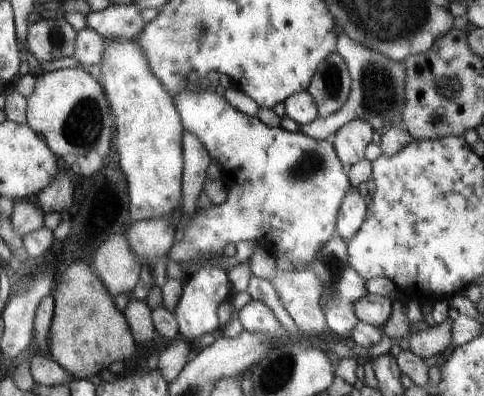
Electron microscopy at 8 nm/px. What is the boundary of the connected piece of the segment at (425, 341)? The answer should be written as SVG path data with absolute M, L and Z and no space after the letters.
M449 321L435 324L433 327L424 325L415 326L407 337L409 340L409 350L423 359L448 353L453 349L450 331L451 326Z

